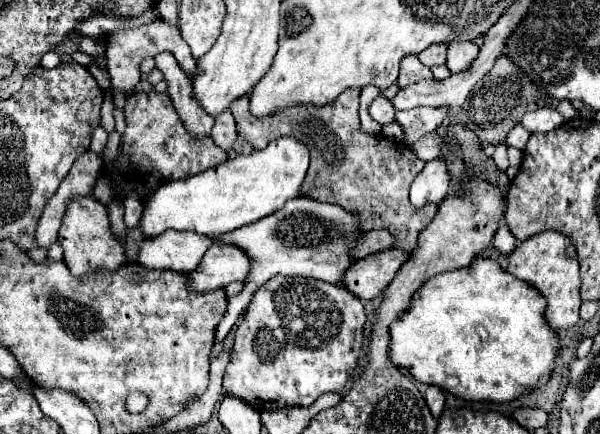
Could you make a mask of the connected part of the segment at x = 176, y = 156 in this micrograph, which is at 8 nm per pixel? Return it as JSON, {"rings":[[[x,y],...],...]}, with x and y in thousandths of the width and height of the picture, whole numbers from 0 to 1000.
{"rings":[[[250,210],[213,219],[207,242],[207,270],[210,302],[200,320],[197,357],[190,366],[173,366],[170,389],[170,408],[180,408],[187,417],[193,452],[207,456],[218,440],[225,440],[233,459],[245,459],[252,449],[245,440],[257,445],[267,426],[280,417],[313,412],[377,371],[377,348],[360,339],[353,316],[330,320],[307,297],[307,283],[300,283],[300,270],[293,265],[280,214]]]}

